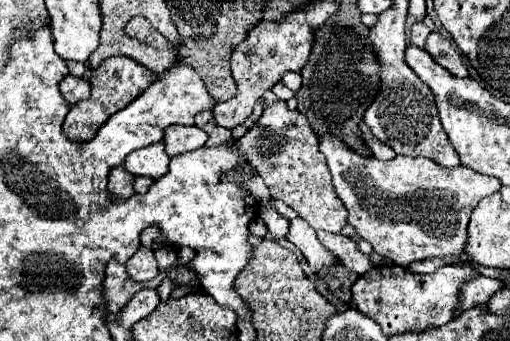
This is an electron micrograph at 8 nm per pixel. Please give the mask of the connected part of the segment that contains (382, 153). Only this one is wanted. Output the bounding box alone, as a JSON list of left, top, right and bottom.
[361,126,395,160]

